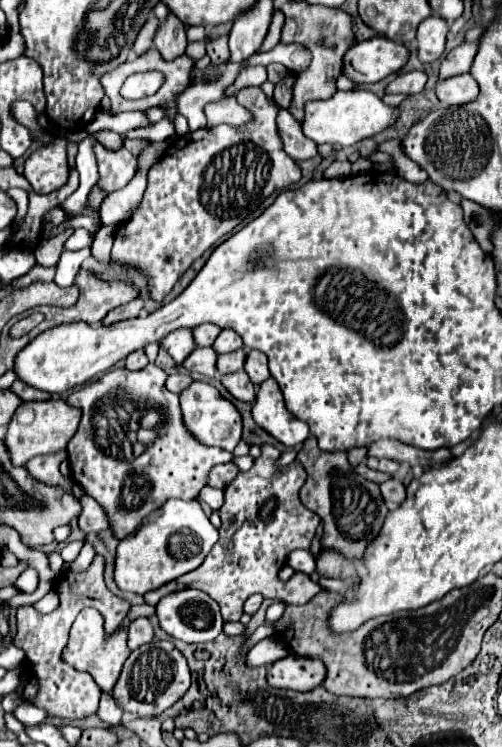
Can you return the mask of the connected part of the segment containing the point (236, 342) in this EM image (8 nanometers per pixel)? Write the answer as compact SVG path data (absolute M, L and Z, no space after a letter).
M221 330L221 334L217 336L217 340L215 340L215 344L213 344L213 350L215 350L217 354L235 352L235 350L239 350L239 348L243 348L243 340L241 340L239 334L233 332L233 330Z

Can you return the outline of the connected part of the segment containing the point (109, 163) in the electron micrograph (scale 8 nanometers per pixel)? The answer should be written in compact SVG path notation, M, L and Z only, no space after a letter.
M95 142L93 144L93 152L95 152L99 174L101 174L97 186L103 188L105 192L121 190L139 172L139 160L137 160L137 156L133 156L125 148L107 150L103 144Z

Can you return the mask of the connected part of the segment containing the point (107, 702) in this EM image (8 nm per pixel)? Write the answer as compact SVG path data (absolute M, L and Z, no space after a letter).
M105 692L105 694L101 696L101 704L99 704L99 712L97 712L97 714L99 714L101 720L105 720L105 722L117 726L117 724L121 722L123 710L119 710L119 706L115 704L113 694L111 694L111 692Z

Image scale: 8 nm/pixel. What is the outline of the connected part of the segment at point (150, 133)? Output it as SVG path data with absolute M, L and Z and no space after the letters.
M163 118L161 122L157 122L157 124L151 124L151 126L147 126L147 128L139 128L139 130L131 130L131 132L127 132L125 134L125 138L143 138L143 140L153 140L153 142L163 142L163 140L167 140L171 134L175 132L175 128L169 128L169 122Z

